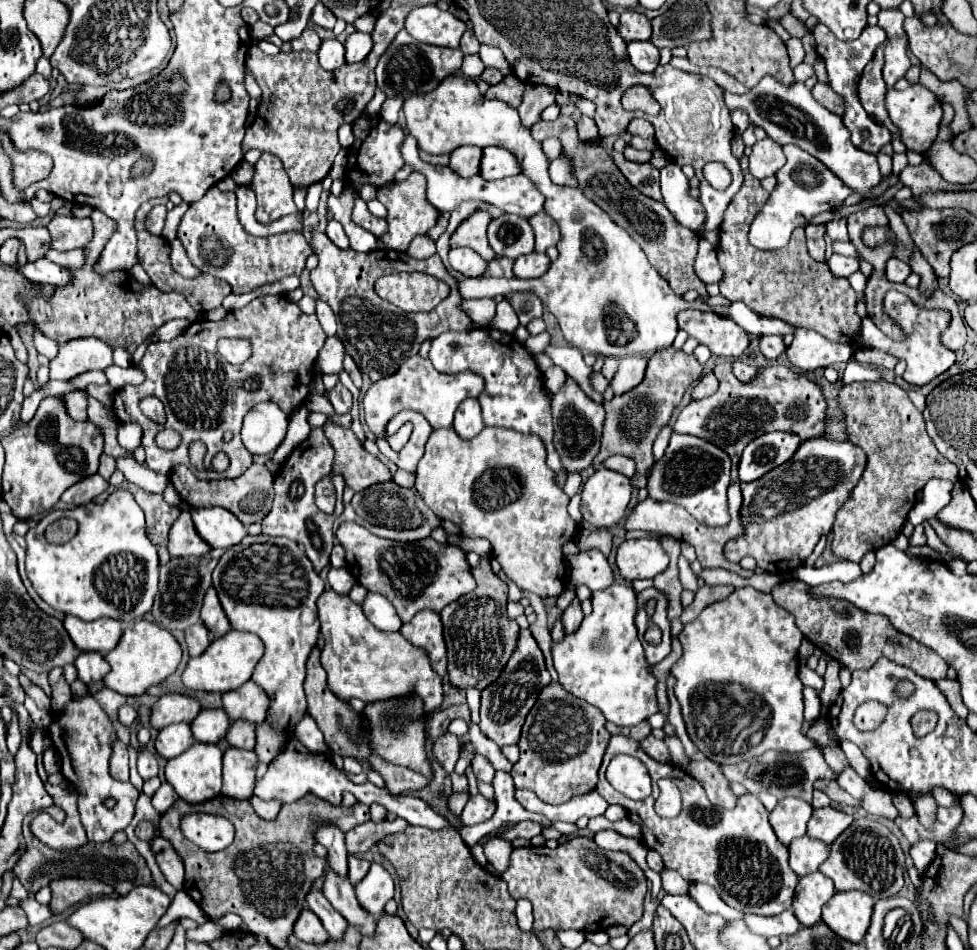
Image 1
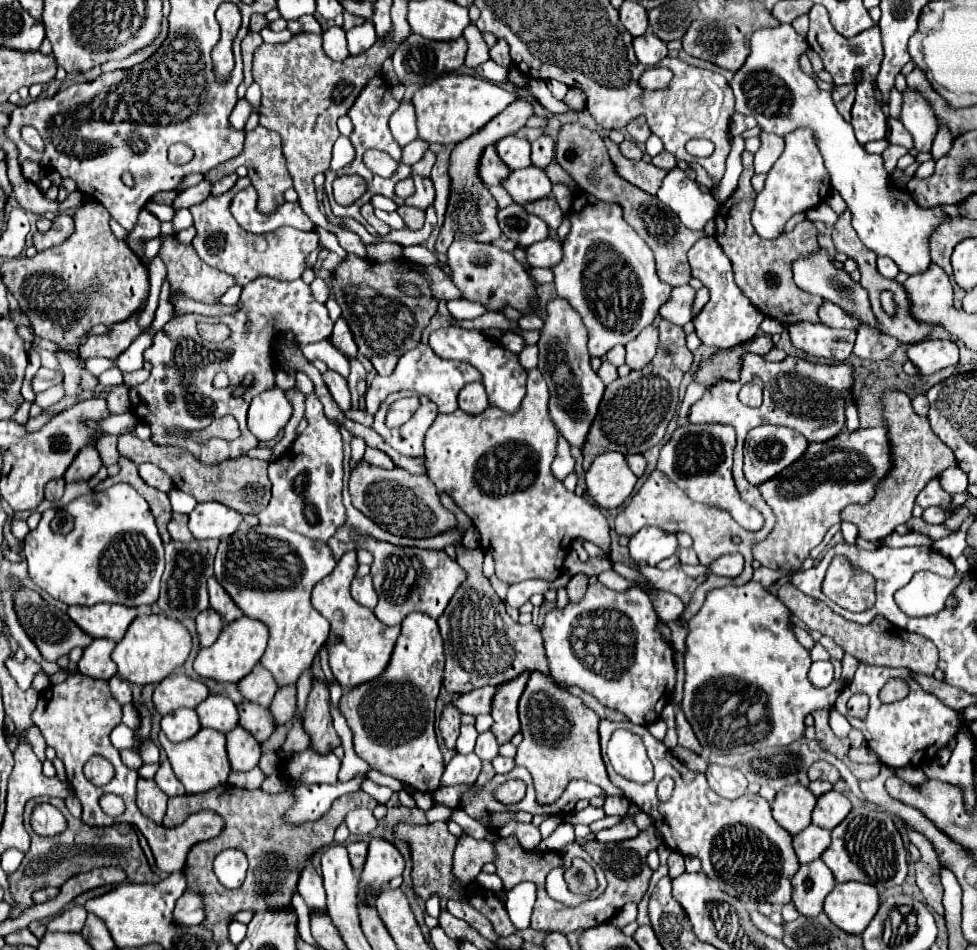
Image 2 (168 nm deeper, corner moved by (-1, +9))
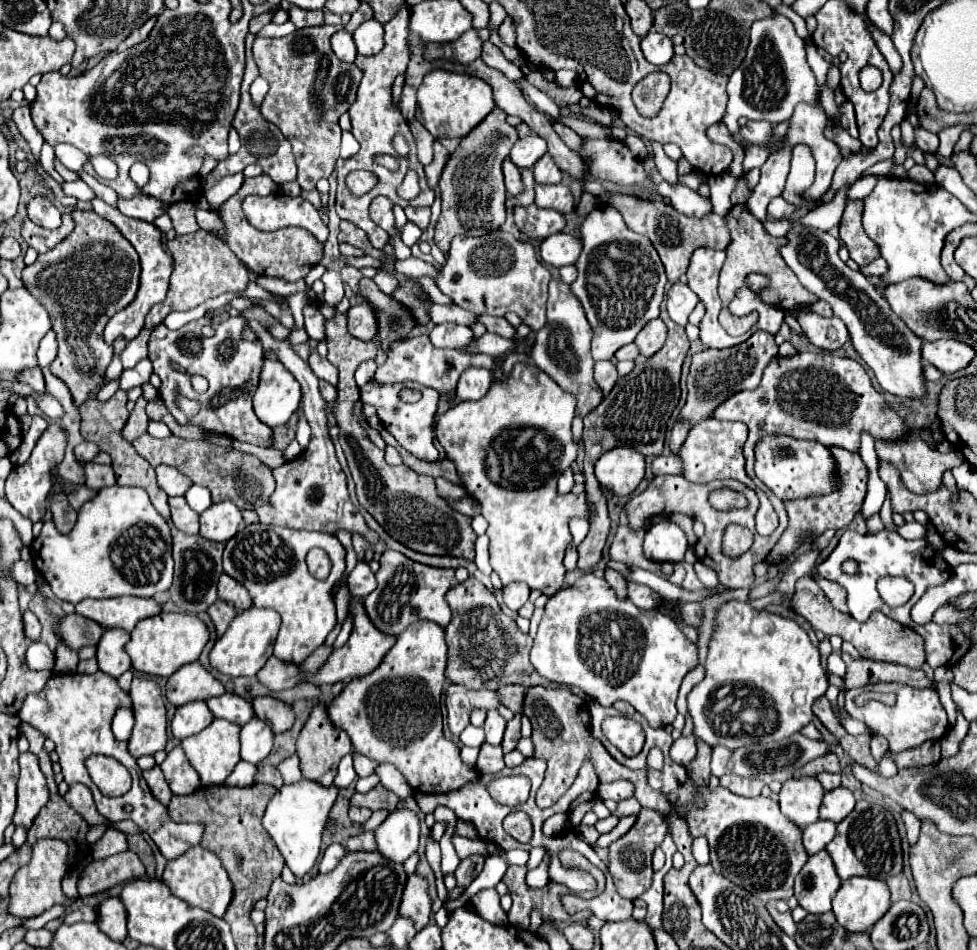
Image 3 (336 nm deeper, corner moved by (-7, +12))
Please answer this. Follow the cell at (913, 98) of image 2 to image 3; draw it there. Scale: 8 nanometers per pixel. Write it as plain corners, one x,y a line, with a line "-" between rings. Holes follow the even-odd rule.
916,128
916,144
924,152
936,152
938,150
938,136
930,134
924,128

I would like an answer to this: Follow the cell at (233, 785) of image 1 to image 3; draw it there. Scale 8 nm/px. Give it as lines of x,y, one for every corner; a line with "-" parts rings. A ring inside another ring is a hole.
254,716
254,720
246,722
240,732
242,742
242,760
250,764
260,764
272,750
274,734
266,722

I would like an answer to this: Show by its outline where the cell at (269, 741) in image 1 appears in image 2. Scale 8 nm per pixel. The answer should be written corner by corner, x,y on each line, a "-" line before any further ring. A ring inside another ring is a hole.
296,687
278,689
274,695
274,701
270,705
270,711
272,711
272,717
278,727
288,723
296,711

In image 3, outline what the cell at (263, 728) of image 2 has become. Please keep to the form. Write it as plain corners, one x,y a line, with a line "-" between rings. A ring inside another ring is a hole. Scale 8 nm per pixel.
262,696
254,698
254,712
260,720
266,720
270,728
274,728
274,734
286,732
294,724
294,710
290,704
274,698
274,696

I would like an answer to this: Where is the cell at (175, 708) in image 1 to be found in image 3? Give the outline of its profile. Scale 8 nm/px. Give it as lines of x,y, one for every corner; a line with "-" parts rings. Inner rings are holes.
190,662
178,668
166,684
166,698
174,706
182,706
194,700
208,700
222,694
224,686
220,680
216,680
200,662

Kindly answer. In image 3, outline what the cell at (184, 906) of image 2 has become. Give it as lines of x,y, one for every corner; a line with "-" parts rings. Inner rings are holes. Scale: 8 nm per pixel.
202,846
190,848
182,856
168,860
162,882
172,890
174,896
178,896
178,898
186,900
188,904
194,904
206,912
212,912
218,918
224,916
224,912
232,900
232,882
228,878
228,872
220,864
220,858
216,854

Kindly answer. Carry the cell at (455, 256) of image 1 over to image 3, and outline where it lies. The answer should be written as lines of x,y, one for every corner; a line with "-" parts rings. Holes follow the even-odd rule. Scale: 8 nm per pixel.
496,230
480,238
454,236
448,260
436,278
436,286
456,306
472,314
504,316
506,312
514,312
532,332
538,332
546,324
550,278
550,270
538,262
530,242
520,242
510,232

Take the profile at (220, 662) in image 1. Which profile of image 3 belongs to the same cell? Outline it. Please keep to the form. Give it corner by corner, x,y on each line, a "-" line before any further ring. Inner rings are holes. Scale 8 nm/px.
248,608
240,612
232,622
230,628
224,632
222,638
214,644
210,652
210,664
228,676
256,676
258,670
266,664
268,660
268,646
270,646
270,656
272,656
272,646
278,636
280,628
280,614
270,608

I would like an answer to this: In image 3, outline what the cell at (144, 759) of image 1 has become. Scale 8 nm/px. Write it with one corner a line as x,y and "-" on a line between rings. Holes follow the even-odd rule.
118,708
116,714
114,714
114,720
112,720
112,732
114,732
114,736
118,740
126,742
130,738
132,726
134,726
134,714
130,712
130,708

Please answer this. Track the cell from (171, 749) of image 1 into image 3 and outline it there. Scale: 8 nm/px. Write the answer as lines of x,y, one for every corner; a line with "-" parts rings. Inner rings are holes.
190,702
176,710
176,716
172,720
172,734
182,740
188,736
194,736
202,732
210,722
214,720
214,714
206,706
206,702

